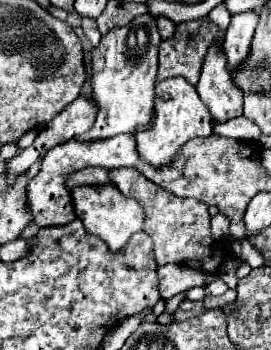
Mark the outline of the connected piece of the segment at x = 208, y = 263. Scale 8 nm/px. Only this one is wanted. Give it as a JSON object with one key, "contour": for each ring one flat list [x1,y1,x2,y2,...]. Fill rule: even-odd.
{"contour":[[114,168,114,170,108,170,108,174,110,174,110,182,124,196,134,198,144,208,144,214,146,214,144,232,154,240,154,260,158,262,158,266,172,262,172,264,188,266,192,270,200,270,206,274,216,274,220,264,232,256,228,240,216,242,212,238,208,204,200,200,192,200,192,198,174,196,168,190,150,182,136,168]]}

